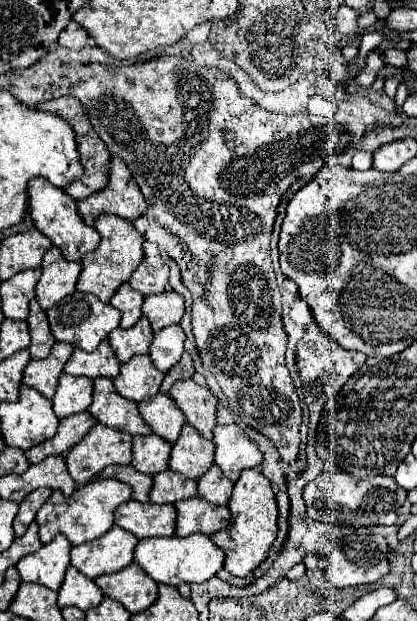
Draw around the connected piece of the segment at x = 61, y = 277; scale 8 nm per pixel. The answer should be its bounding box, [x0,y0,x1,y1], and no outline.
[37,248,81,310]

